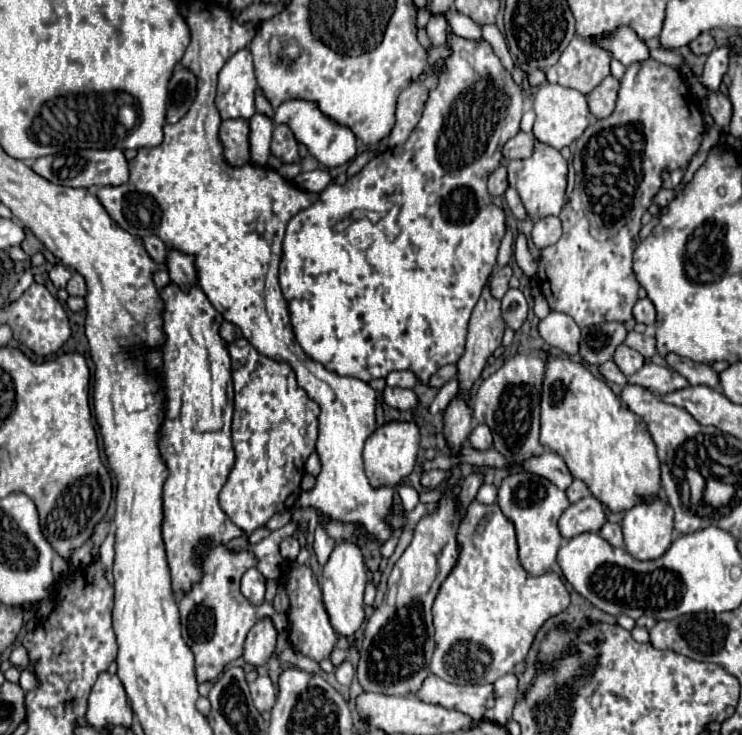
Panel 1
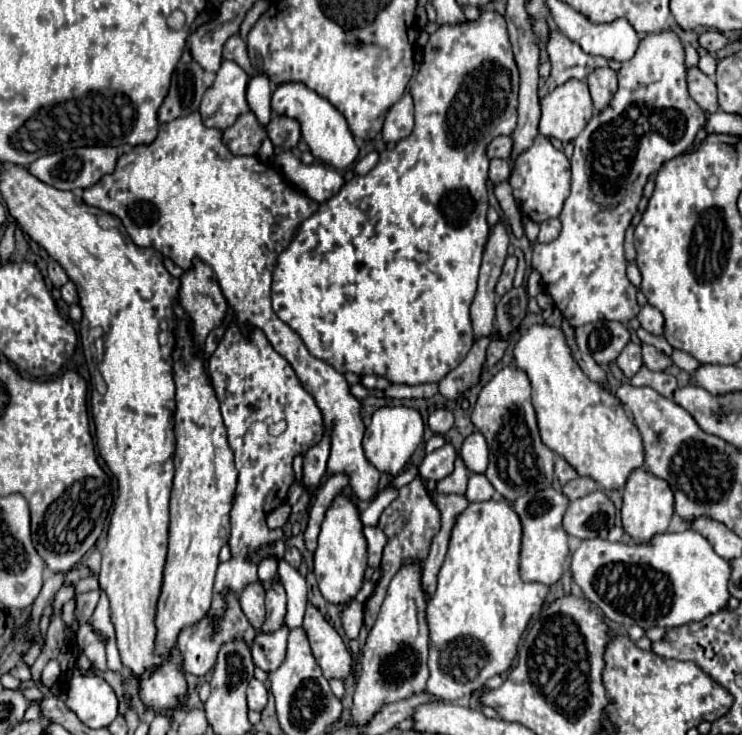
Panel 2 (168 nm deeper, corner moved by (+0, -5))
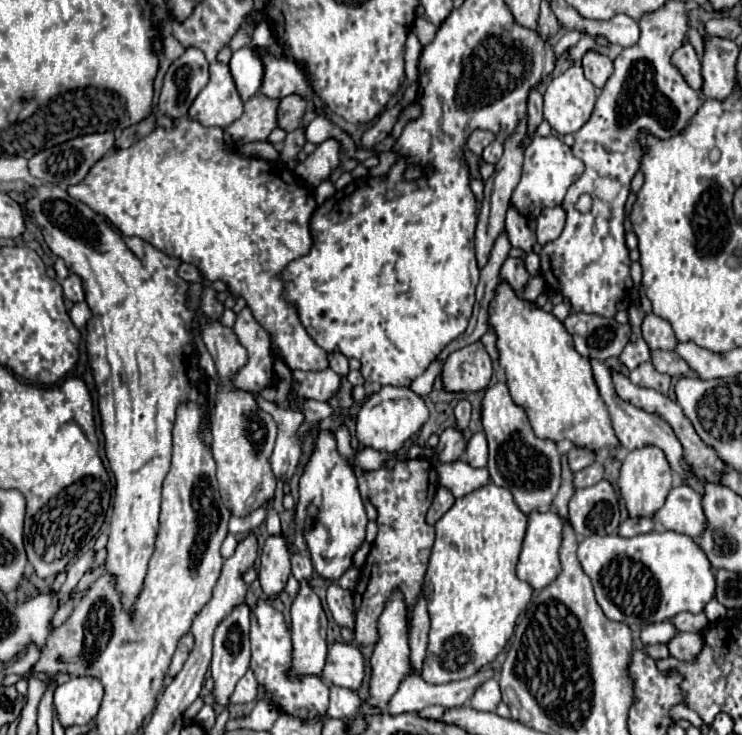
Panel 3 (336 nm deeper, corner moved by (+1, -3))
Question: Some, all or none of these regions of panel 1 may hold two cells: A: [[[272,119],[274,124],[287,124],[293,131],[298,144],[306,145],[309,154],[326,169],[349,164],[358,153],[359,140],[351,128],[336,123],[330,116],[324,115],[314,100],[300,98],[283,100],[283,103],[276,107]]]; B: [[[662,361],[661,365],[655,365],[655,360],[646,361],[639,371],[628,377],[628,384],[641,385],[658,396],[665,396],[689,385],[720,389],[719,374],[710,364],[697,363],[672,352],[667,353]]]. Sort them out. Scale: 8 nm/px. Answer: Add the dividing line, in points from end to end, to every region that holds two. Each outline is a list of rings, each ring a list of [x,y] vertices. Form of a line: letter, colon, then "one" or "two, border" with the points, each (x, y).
A: one
B: two, border (662, 362), (674, 368), (690, 384)

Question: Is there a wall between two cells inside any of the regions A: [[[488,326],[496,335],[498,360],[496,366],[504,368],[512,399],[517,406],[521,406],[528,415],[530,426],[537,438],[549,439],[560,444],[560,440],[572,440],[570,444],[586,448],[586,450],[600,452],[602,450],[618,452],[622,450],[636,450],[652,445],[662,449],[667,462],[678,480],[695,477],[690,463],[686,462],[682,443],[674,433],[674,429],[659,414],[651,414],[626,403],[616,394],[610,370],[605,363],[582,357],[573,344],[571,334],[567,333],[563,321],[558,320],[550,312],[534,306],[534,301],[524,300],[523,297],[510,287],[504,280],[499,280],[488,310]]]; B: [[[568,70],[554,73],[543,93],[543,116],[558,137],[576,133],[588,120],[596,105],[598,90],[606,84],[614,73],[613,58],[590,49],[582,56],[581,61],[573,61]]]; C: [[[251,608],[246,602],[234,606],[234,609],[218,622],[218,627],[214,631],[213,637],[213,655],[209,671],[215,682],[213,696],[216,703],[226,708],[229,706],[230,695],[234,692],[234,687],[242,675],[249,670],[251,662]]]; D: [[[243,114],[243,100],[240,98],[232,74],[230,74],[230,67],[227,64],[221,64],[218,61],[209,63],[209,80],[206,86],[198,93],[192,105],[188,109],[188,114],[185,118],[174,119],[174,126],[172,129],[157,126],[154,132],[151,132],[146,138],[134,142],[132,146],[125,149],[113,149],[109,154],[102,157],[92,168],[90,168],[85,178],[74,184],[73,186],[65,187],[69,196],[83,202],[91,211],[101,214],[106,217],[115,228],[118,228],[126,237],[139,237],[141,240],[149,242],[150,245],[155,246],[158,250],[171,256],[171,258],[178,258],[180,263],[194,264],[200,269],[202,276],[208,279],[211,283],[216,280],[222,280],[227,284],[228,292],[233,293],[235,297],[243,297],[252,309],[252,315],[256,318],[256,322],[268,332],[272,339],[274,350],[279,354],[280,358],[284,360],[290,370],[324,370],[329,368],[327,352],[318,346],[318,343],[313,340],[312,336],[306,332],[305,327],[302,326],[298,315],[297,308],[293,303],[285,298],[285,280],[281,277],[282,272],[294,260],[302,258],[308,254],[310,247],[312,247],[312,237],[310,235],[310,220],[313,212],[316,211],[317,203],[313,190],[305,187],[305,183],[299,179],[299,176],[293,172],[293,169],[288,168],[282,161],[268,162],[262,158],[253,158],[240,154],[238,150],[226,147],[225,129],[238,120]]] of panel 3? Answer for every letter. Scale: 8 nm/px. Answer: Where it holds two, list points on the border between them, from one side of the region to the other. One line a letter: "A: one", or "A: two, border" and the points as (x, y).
A: two, border (592, 360), (590, 368), (593, 380), (599, 396), (609, 413), (611, 427), (620, 449)
B: two, border (580, 62), (583, 74), (598, 89)
C: one
D: two, border (187, 114), (191, 119), (203, 125), (217, 126), (224, 129)

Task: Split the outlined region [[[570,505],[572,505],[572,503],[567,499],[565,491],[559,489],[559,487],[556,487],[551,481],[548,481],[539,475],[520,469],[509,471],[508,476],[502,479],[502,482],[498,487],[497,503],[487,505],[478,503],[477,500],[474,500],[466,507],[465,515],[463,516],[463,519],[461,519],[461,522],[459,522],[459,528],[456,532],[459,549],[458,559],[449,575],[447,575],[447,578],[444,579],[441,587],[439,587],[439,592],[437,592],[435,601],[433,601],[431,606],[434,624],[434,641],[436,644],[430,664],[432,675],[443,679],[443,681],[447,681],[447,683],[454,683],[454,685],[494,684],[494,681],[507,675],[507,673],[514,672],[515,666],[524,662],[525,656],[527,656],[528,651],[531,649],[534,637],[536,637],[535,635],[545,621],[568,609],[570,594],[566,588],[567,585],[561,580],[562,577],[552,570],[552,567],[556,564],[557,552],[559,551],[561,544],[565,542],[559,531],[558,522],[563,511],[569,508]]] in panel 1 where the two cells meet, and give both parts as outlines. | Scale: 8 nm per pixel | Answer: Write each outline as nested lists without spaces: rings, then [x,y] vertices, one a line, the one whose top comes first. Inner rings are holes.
[[[527,470],[509,471],[498,487],[497,504],[515,526],[518,543],[518,559],[526,573],[538,577],[552,571],[557,552],[565,542],[558,528],[558,522],[565,509],[572,505],[565,491],[551,481]]]
[[[477,500],[470,503],[459,522],[456,539],[458,559],[439,587],[431,606],[436,646],[430,671],[432,675],[454,685],[494,684],[494,681],[514,672],[515,666],[524,662],[535,635],[545,621],[568,609],[570,594],[562,577],[553,570],[538,577],[526,573],[518,559],[515,526],[497,503],[487,505]]]

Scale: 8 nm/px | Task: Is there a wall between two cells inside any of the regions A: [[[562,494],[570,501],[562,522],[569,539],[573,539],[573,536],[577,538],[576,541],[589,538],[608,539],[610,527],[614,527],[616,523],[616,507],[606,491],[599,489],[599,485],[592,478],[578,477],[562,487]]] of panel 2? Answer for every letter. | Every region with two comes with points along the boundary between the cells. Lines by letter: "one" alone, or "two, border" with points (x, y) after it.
A: two, border (598, 489), (584, 495), (570, 501)

